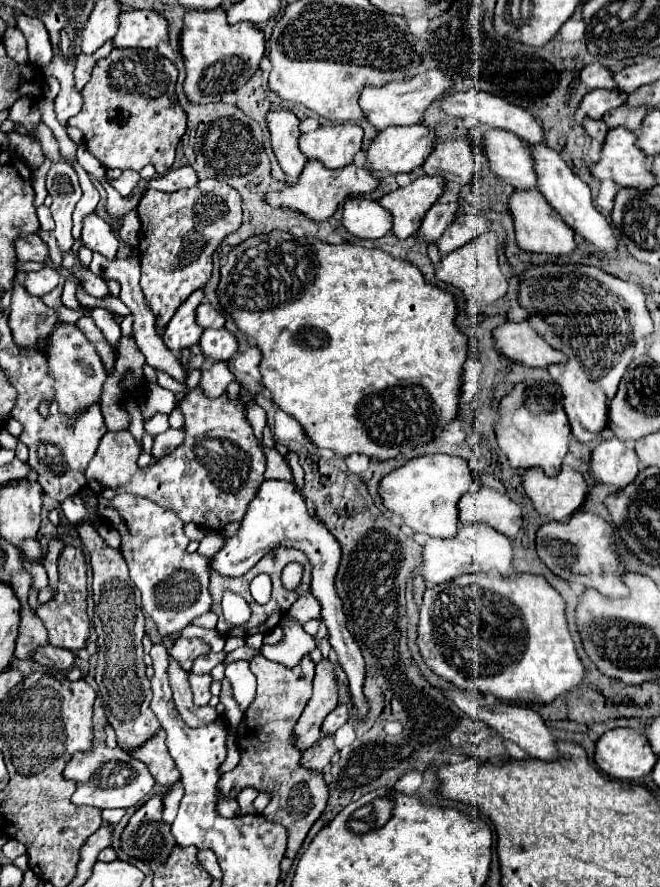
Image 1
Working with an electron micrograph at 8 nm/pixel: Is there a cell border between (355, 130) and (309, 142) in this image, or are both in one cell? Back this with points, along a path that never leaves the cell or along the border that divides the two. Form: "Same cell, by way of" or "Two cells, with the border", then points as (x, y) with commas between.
Same cell, by way of (334, 142), (309, 138)

